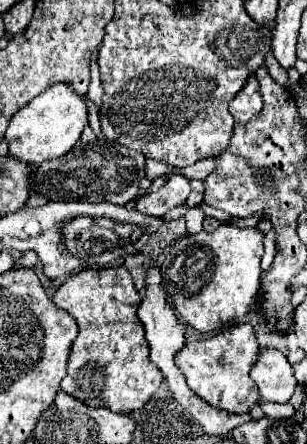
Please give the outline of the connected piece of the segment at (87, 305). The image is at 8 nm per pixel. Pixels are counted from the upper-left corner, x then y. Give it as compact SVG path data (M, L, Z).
M124 267L82 269L70 275L52 299L76 319L80 329L72 345L68 375L60 387L88 407L108 407L114 413L126 415L142 409L158 391L164 377L148 359L144 325L136 315L142 299L134 289L130 273Z

